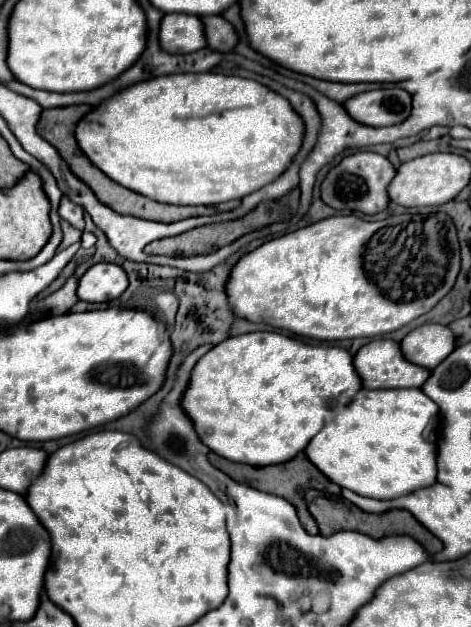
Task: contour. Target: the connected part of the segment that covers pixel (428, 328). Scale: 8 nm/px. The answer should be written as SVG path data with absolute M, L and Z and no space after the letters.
M433 323L413 329L401 341L401 351L405 359L427 369L435 369L453 349L455 349L455 339L451 329Z

